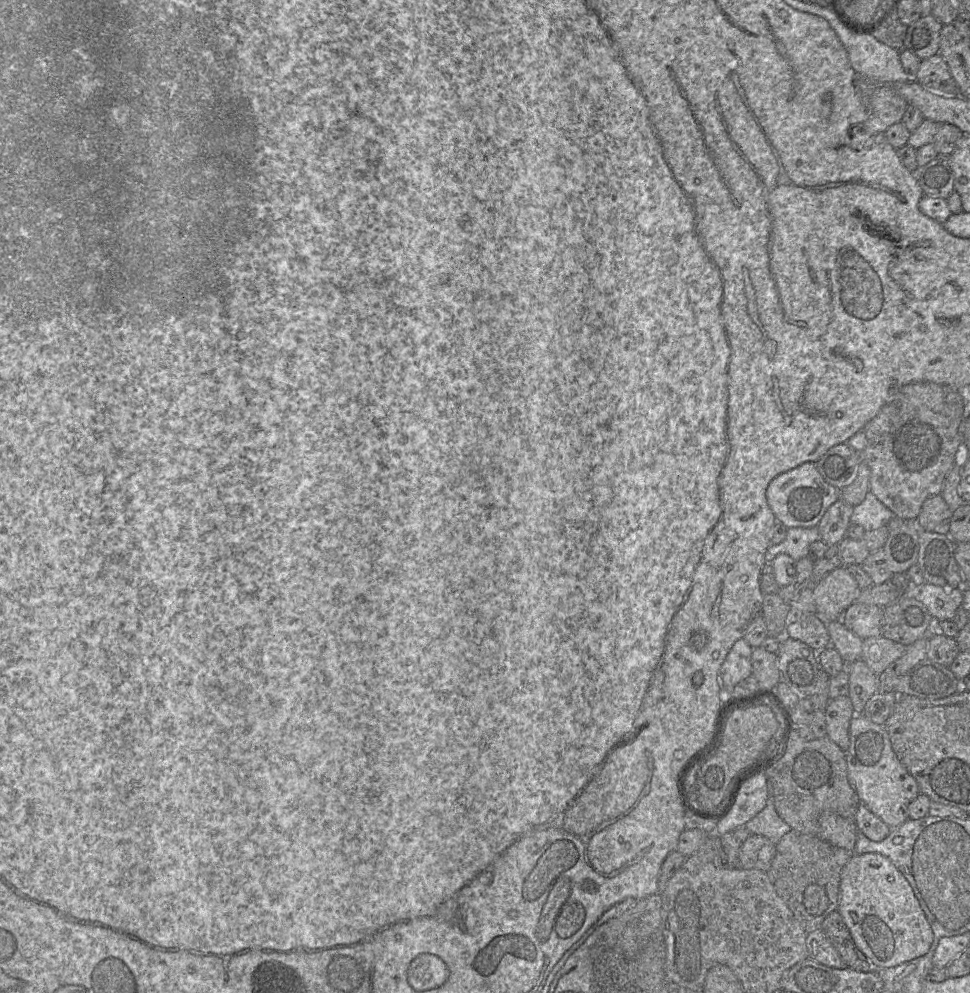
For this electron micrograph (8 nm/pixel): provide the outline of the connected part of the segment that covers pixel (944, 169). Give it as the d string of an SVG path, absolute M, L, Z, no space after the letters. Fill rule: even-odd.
M937 154L926 165L913 172L924 195L947 199L954 191L954 175L950 155Z

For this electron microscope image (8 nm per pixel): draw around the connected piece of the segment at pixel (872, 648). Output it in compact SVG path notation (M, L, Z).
M882 636L863 640L861 660L876 674L881 674L889 665L905 653L906 647Z

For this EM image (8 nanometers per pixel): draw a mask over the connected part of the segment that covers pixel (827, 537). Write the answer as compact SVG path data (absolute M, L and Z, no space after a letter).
M839 499L827 509L817 525L820 540L827 546L838 545L846 537L853 508Z

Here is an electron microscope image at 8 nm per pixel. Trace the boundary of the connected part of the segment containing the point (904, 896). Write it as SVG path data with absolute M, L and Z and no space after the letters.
M878 853L853 854L843 867L837 912L856 947L875 968L895 967L921 957L934 939L911 885L891 860Z

